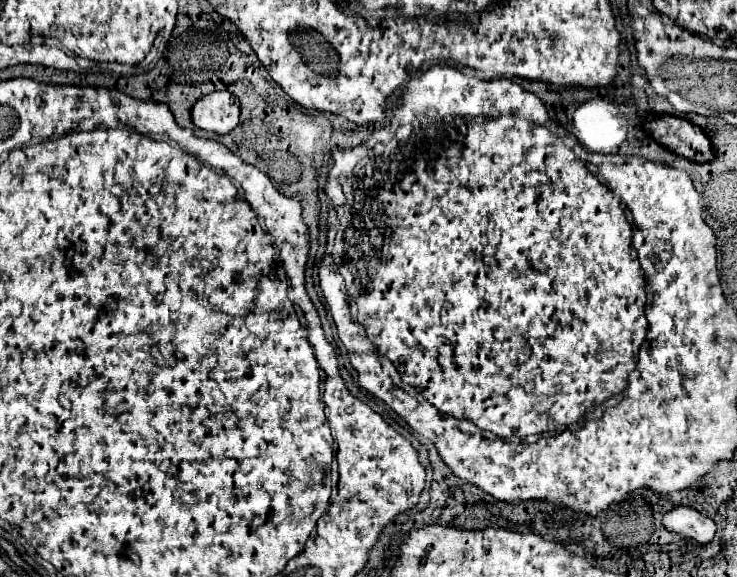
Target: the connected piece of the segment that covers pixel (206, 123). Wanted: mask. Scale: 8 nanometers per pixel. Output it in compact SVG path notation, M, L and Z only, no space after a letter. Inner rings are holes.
M213 91L195 103L191 115L197 127L225 135L239 123L239 99L229 91Z

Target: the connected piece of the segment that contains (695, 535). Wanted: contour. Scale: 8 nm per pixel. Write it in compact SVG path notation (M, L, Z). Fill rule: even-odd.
M677 507L663 517L663 525L675 533L695 539L697 543L709 543L715 535L715 523L707 515L693 507Z

